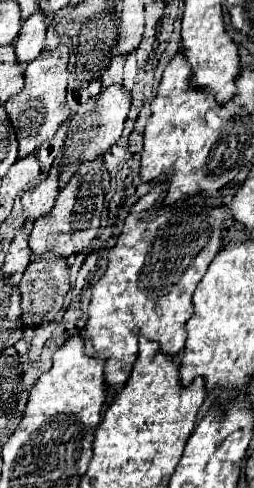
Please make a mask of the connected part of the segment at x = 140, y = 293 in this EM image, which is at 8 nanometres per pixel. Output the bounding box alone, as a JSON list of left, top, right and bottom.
[86,184,224,390]

